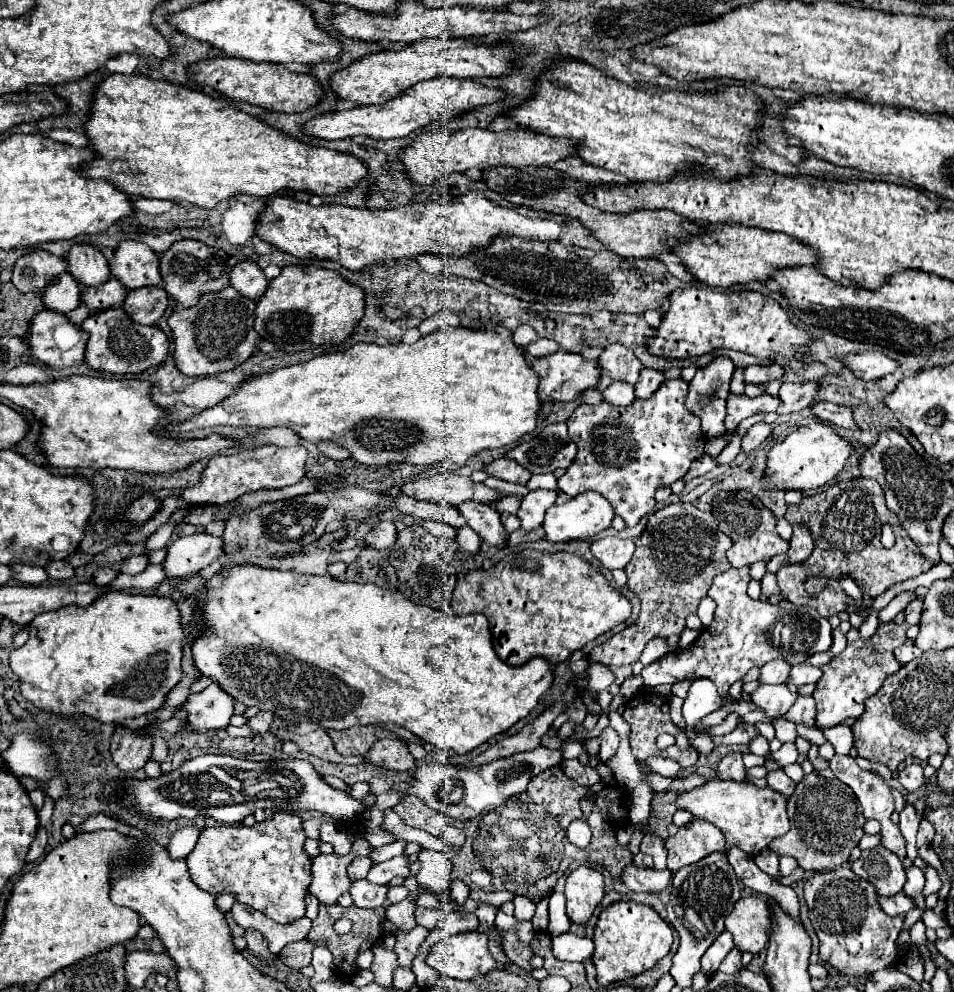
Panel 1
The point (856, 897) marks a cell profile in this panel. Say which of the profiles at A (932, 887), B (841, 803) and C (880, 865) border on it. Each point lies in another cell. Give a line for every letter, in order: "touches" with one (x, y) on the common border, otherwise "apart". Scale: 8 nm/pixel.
A: apart
B: touches (825, 870)
C: touches (864, 879)

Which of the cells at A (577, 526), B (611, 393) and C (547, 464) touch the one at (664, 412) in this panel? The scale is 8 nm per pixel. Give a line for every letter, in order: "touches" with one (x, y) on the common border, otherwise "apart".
A: touches (602, 498)
B: touches (617, 405)
C: touches (573, 443)

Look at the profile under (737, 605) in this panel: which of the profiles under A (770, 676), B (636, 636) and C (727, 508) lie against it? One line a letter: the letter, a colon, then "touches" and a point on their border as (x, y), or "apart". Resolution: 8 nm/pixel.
A: touches (776, 659)
B: touches (714, 577)
C: touches (739, 567)

